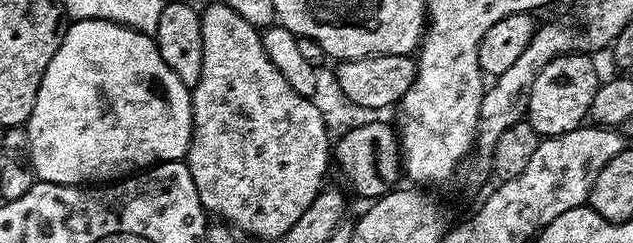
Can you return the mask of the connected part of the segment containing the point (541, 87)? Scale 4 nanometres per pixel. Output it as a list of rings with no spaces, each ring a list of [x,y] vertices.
[[[585,52],[564,54],[551,60],[551,64],[547,64],[547,68],[535,76],[529,93],[527,121],[535,128],[538,136],[559,136],[563,132],[577,129],[586,121],[591,100],[595,100],[599,85],[597,66],[589,58],[592,57]]]

